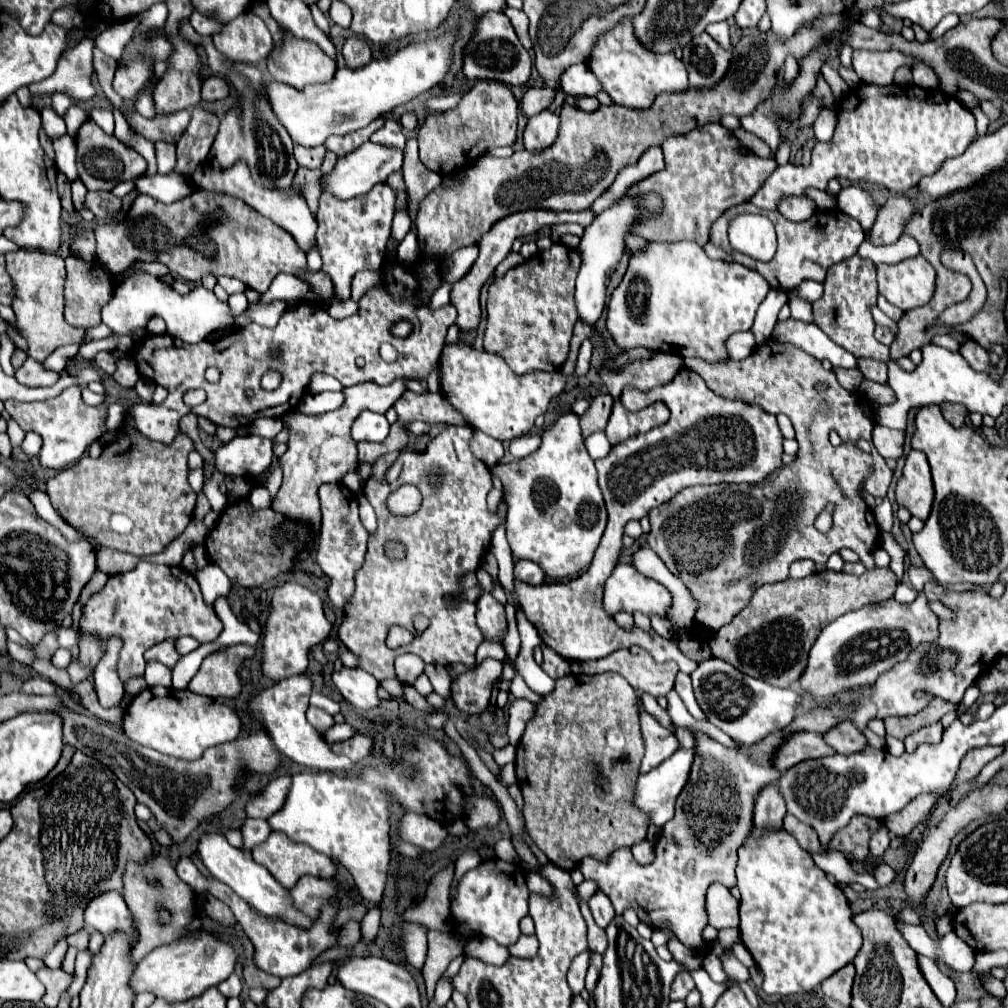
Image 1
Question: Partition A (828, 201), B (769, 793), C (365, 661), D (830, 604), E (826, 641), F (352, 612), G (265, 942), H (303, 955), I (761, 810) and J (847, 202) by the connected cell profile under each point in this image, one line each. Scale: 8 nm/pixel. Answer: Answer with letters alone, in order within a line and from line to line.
A
B I
C F
D
E
G H
J

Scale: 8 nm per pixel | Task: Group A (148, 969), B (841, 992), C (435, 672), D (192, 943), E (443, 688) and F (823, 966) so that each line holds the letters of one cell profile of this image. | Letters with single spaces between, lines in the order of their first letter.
A D
B
C E
F

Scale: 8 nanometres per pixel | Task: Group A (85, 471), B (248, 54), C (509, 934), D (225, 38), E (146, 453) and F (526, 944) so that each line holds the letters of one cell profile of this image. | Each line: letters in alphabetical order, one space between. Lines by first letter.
A E
B D
C
F

